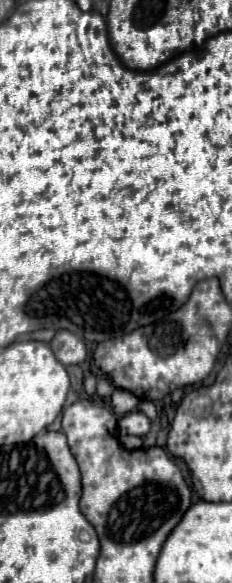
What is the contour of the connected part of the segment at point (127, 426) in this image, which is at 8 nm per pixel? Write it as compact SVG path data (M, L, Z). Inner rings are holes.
M130 411L118 421L118 429L124 435L146 435L150 431L150 419L142 411Z

